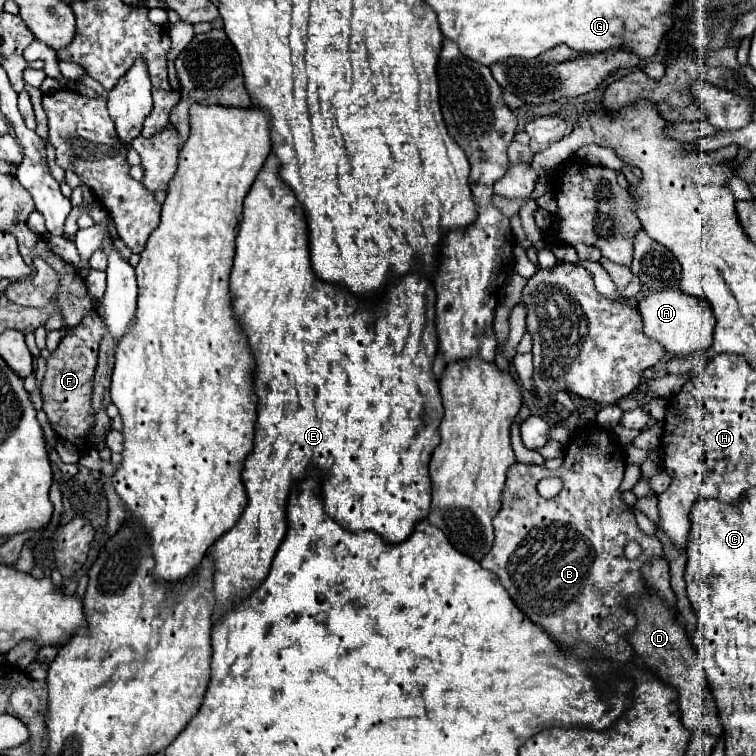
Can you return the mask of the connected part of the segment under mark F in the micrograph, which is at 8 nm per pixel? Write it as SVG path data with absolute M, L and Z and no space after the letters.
M90 312L74 330L66 332L56 352L52 352L46 360L46 374L42 380L42 410L46 412L54 432L62 438L72 442L78 450L86 448L86 436L92 428L94 416L90 408L90 396L92 396L92 380L94 380L94 368L98 360L98 344L106 332L106 326L102 326L102 320L96 312Z

